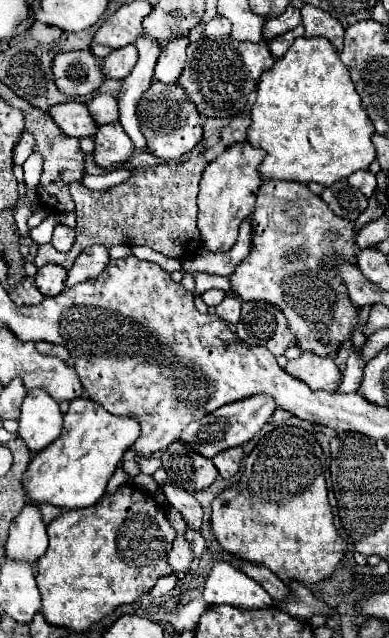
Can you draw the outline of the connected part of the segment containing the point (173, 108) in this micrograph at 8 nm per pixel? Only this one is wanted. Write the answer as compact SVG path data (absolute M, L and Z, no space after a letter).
M152 81L150 89L144 93L140 105L138 105L138 117L140 117L140 129L146 137L148 151L162 159L178 159L192 151L196 143L202 139L202 125L200 115L188 95L178 85L164 85L158 81Z

